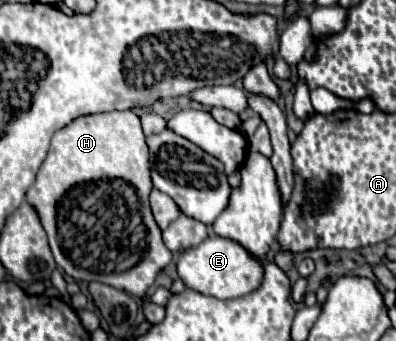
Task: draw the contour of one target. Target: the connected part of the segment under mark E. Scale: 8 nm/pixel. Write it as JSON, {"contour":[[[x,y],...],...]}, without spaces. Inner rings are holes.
{"contour":[[[209,236],[197,248],[189,248],[177,262],[177,272],[187,288],[215,298],[239,298],[255,292],[263,282],[263,262],[235,240]]]}

